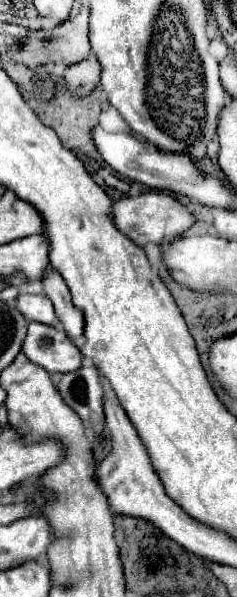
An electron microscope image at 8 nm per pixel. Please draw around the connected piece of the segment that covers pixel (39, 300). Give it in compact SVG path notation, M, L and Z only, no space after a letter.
M26 293L26 295L20 295L16 299L16 303L18 303L18 309L22 311L22 315L28 321L38 321L38 323L52 325L52 327L58 325L54 305L46 295L28 295Z

